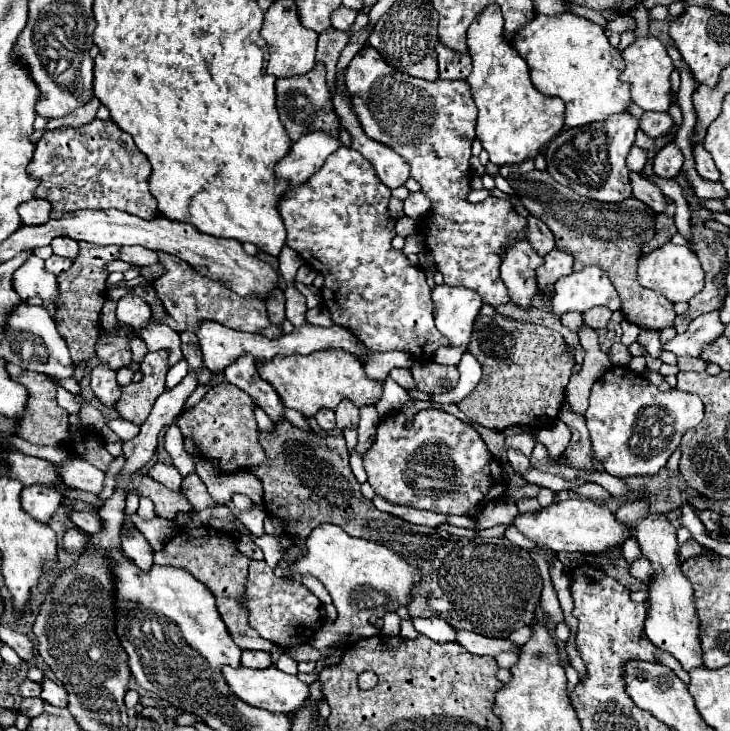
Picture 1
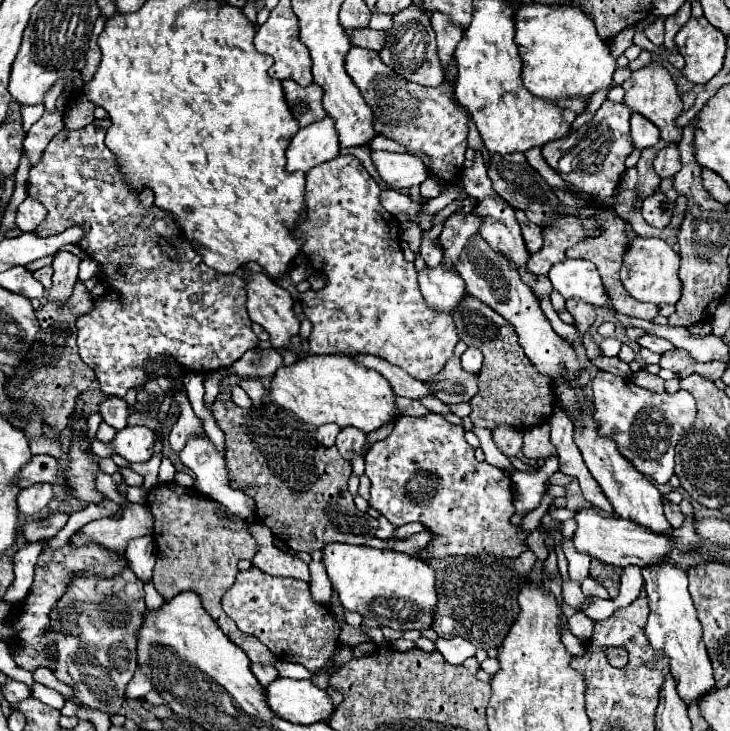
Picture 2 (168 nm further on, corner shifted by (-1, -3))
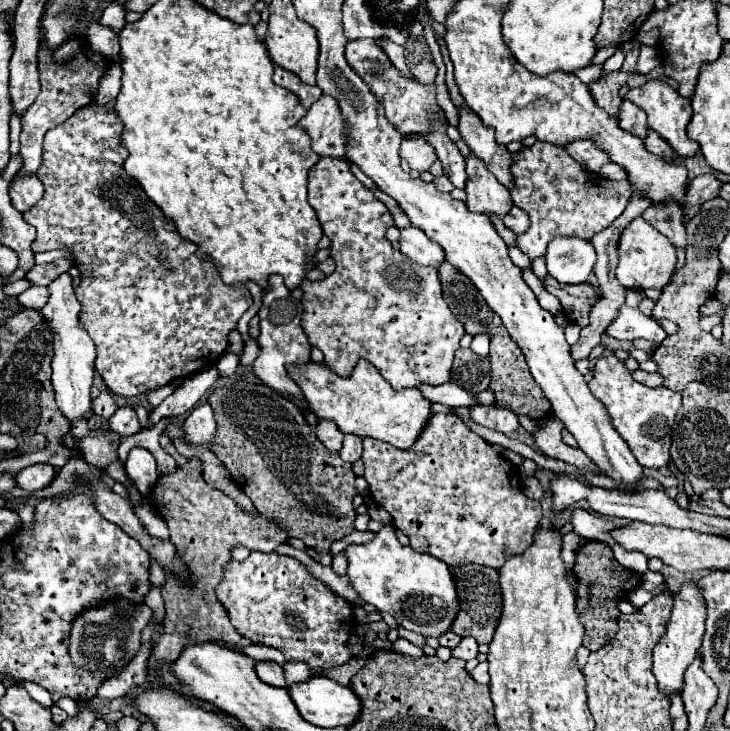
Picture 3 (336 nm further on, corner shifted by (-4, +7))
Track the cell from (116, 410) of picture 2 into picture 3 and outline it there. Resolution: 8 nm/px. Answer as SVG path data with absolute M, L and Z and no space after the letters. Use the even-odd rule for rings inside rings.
M117 408L117 412L109 420L109 428L119 436L131 436L141 432L141 424L133 408Z

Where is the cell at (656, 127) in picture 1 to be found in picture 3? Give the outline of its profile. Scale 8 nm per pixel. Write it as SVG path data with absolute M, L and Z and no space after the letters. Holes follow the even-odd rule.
M629 100L621 102L619 114L617 114L617 124L619 128L643 138L647 136L647 116L641 108L635 108L635 104L631 104Z

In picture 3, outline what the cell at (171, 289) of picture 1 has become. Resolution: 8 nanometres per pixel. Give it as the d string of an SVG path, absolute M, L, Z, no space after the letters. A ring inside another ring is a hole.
M91 102L89 106L79 108L61 126L55 126L53 130L49 130L45 134L45 140L43 140L43 156L41 156L41 166L37 170L37 176L39 176L39 180L45 186L45 194L43 194L43 198L33 208L29 208L27 212L23 212L23 220L27 224L35 226L35 230L37 230L37 236L35 236L35 240L31 244L33 252L59 250L63 246L71 252L73 264L77 266L79 276L81 276L81 284L75 288L77 300L81 302L79 322L89 332L89 336L91 336L91 340L95 342L95 348L97 348L95 370L103 376L105 384L109 386L109 390L113 394L119 394L119 396L137 396L137 394L143 394L147 390L171 384L177 378L187 378L187 376L197 374L201 370L213 368L217 364L217 360L225 354L227 346L229 346L227 334L237 328L237 320L253 304L253 298L251 298L249 290L243 284L229 284L229 286L223 284L223 280L219 280L217 268L213 264L209 264L209 262L205 262L205 260L201 260L201 258L195 256L197 246L191 244L189 240L183 240L179 236L175 224L157 208L157 204L143 192L143 188L131 176L127 176L127 172L123 170L123 162L127 158L127 150L121 146L121 134L123 134L123 124L121 124L121 120L119 120L119 116L115 112L115 104L113 102L109 102L105 106L99 106L97 102ZM177 248L187 248L185 254L179 258L181 266L177 264Z

